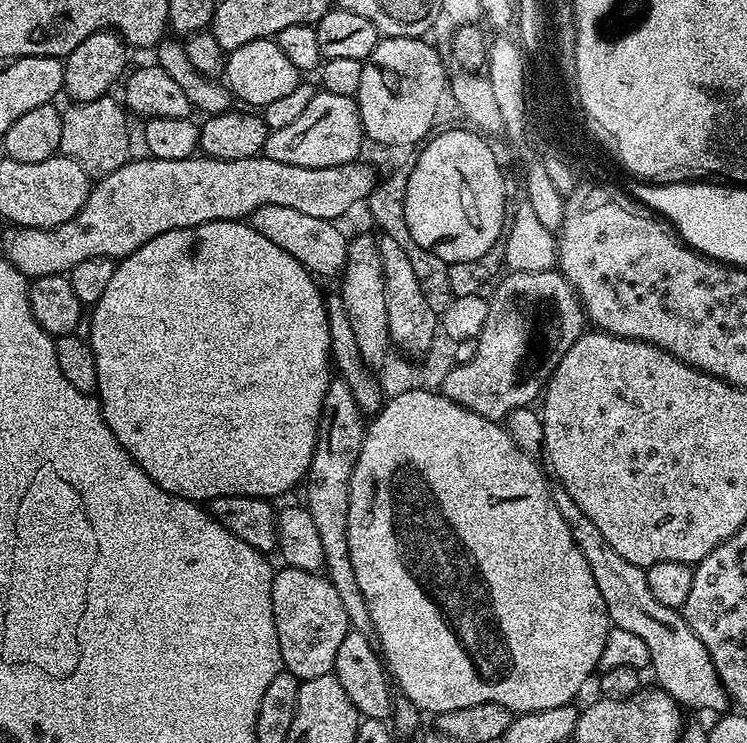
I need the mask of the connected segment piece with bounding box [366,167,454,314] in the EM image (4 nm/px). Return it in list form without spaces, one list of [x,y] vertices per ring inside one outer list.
[[[405,167],[398,169],[397,172],[390,173],[385,180],[383,177],[368,196],[366,209],[368,208],[369,214],[380,223],[381,229],[379,231],[387,234],[390,238],[394,238],[394,242],[398,242],[398,246],[402,246],[402,250],[406,252],[406,258],[410,258],[410,266],[414,268],[414,274],[418,274],[418,286],[422,290],[422,294],[426,294],[426,302],[430,302],[434,311],[440,314],[450,306],[450,302],[454,298],[448,277],[448,265],[442,262],[442,258],[422,250],[422,246],[418,246],[414,242],[414,238],[408,233],[407,226],[404,225],[404,203],[406,202],[408,173],[409,169]]]

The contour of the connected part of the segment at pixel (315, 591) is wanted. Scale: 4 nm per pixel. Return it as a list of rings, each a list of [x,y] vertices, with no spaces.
[[[287,566],[281,569],[272,577],[272,613],[283,671],[294,674],[299,681],[322,678],[322,674],[332,672],[338,646],[350,631],[342,598],[338,598],[338,590],[334,590],[327,575]]]

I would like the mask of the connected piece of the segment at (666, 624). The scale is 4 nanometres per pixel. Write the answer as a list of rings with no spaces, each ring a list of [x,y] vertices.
[[[558,486],[551,493],[575,545],[581,550],[594,574],[598,594],[602,594],[602,602],[606,602],[609,621],[617,628],[630,630],[630,634],[638,634],[638,638],[646,642],[646,650],[650,652],[650,672],[656,675],[655,683],[663,692],[670,694],[670,698],[674,698],[681,709],[701,708],[704,712],[727,713],[730,697],[718,678],[718,670],[714,670],[714,662],[706,646],[702,646],[702,638],[690,630],[677,609],[662,606],[662,602],[650,594],[647,571],[627,562],[610,546],[599,533],[598,526],[582,514],[568,491]]]

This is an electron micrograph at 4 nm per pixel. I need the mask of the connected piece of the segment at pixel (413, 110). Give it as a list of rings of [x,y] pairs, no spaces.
[[[390,36],[376,43],[362,70],[362,86],[358,86],[358,94],[354,97],[360,107],[364,135],[371,143],[373,140],[374,143],[385,144],[388,148],[404,148],[407,144],[419,145],[433,131],[437,103],[446,92],[446,76],[444,80],[440,59],[441,53],[424,38]]]

